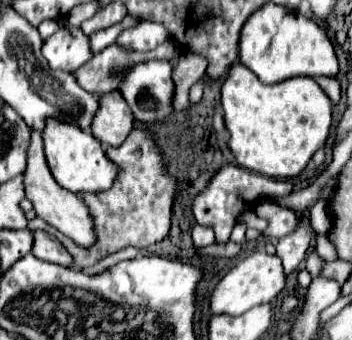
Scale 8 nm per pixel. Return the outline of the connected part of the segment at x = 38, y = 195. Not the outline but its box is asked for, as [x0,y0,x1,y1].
[24,131,96,249]

